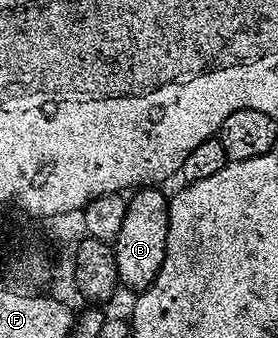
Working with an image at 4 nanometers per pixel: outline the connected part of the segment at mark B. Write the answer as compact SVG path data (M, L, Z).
M143 185L129 196L124 213L124 225L120 225L120 233L112 244L119 284L123 288L131 287L134 293L149 289L152 281L156 281L160 273L160 265L164 265L170 209L167 196L162 196L158 191L161 190L157 186Z

